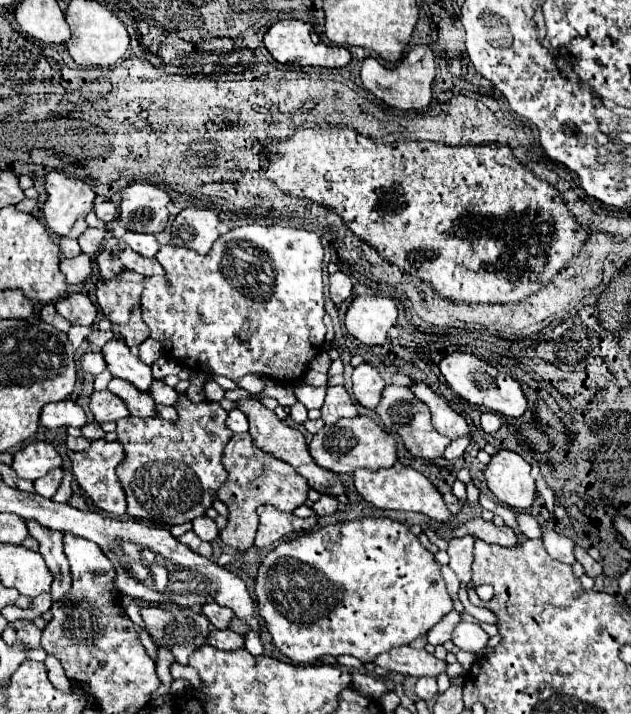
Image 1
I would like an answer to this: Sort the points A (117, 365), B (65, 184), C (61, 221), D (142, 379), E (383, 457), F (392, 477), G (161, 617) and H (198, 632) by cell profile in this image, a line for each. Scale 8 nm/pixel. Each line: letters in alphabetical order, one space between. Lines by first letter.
A D
B C
E
F
G H

